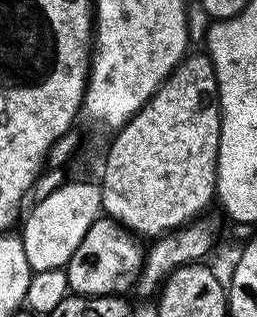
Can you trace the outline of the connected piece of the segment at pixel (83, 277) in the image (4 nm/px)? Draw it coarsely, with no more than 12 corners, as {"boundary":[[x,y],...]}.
{"boundary":[[99,219],[66,266],[85,297],[124,295],[144,264],[141,242]]}

